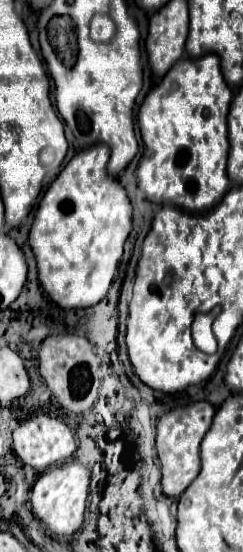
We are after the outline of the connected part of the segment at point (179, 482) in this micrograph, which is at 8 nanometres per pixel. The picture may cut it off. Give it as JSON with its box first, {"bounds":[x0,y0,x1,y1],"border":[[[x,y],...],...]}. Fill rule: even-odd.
{"bounds":[157,401,215,497],"border":[[[197,401],[197,403],[187,405],[187,407],[171,409],[169,413],[165,413],[159,419],[159,425],[157,425],[157,453],[159,453],[161,471],[163,471],[161,487],[163,487],[163,493],[167,497],[179,497],[191,485],[191,481],[199,475],[199,469],[201,469],[199,443],[205,437],[207,429],[211,427],[213,415],[215,415],[215,407],[211,403]]]}

